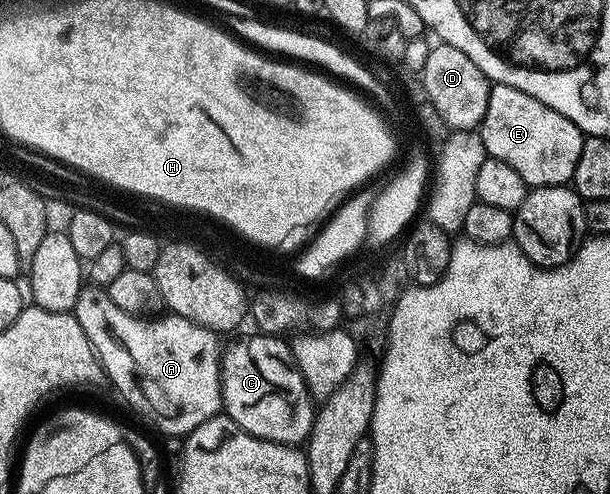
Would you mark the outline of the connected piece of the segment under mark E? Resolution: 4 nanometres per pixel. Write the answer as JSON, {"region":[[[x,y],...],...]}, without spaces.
{"region":[[[497,84],[490,87],[488,112],[482,117],[480,133],[487,155],[516,168],[530,188],[567,185],[573,179],[584,141],[581,128],[548,104],[540,104],[528,92]]]}

